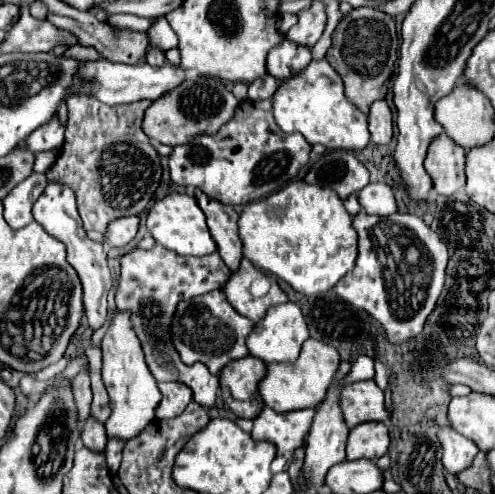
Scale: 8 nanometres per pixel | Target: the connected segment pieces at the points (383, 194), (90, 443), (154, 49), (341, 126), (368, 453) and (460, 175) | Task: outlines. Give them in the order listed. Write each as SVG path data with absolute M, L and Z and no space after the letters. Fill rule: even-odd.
M368 184L358 192L358 200L366 214L390 216L396 212L396 200L388 184Z
M88 418L84 428L82 428L82 442L92 452L104 452L104 446L106 446L106 430L104 430L104 426L100 422Z
M150 46L146 52L146 60L150 66L162 66L166 62L164 58L164 50L160 50L158 46Z
M310 62L306 70L282 82L272 98L272 110L278 126L292 134L300 132L308 144L322 144L330 150L342 148L350 152L364 150L370 142L368 118L346 96L338 72L326 62Z
M366 422L350 430L346 444L346 458L376 460L388 452L388 426L382 422Z
M440 134L434 142L430 142L424 168L434 182L436 194L448 196L466 184L464 154L464 148L456 146L456 142L452 142L446 134Z

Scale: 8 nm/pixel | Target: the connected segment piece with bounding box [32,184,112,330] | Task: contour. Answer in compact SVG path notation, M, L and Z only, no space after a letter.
M48 184L46 190L42 192L42 196L34 202L34 220L44 226L44 230L48 234L52 234L54 238L60 238L60 242L64 242L66 252L68 252L68 264L72 264L72 268L78 272L82 288L84 288L84 312L86 312L86 320L90 330L98 330L108 316L108 304L106 304L106 296L108 290L112 286L112 276L106 264L106 252L104 246L100 242L92 242L86 236L86 230L82 228L82 220L78 216L76 210L76 200L74 200L74 192L68 186L62 184Z

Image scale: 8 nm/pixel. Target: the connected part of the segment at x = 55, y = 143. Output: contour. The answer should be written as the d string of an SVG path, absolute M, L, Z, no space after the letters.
M54 116L54 120L46 126L42 126L40 130L36 130L36 134L30 134L24 148L32 150L32 154L38 152L46 152L46 150L58 150L64 142L64 126L58 122L58 116Z

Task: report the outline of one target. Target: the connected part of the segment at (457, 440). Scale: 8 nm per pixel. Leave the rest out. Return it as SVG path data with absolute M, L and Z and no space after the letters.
M448 426L448 428L440 430L440 442L442 442L442 448L444 448L442 462L444 462L444 468L450 474L460 474L468 466L472 466L472 462L478 454L478 446L472 440L464 438L462 434L454 432Z

